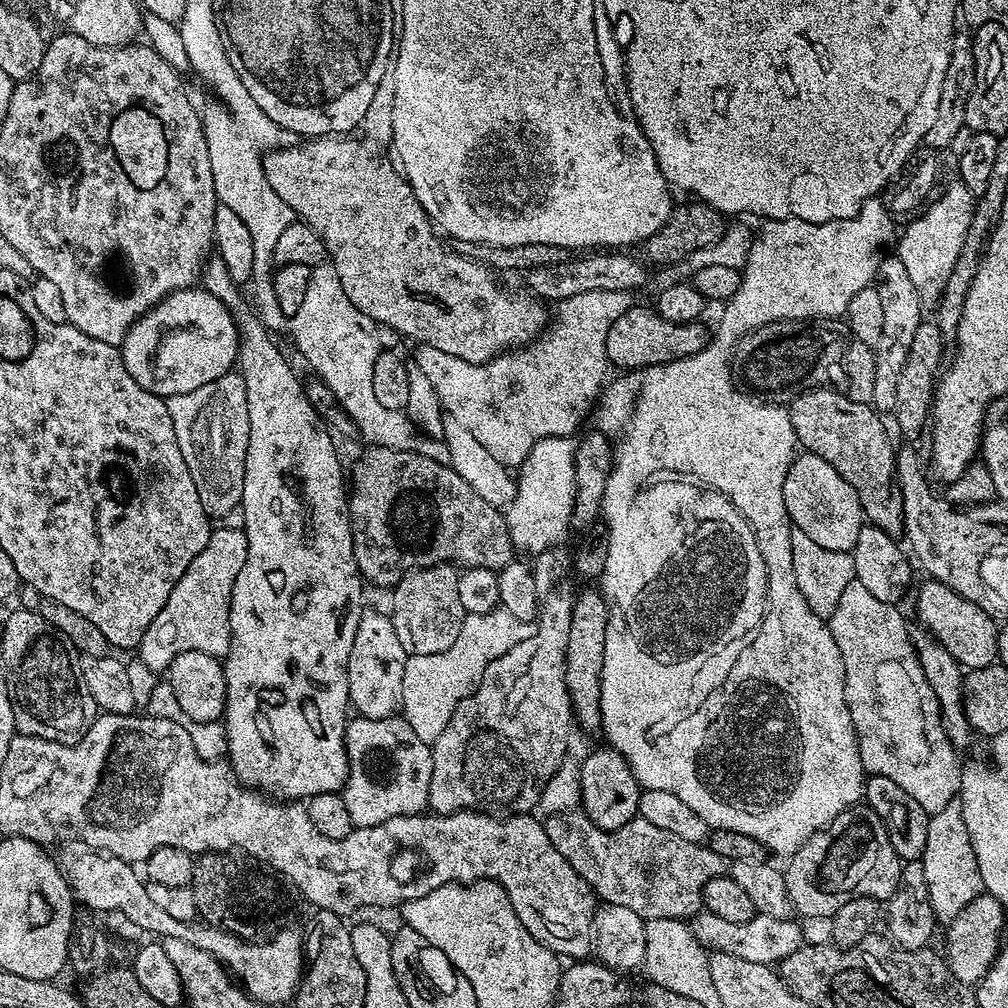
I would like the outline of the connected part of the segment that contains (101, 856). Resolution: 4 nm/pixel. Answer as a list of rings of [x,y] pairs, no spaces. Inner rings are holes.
[[[68,842],[61,848],[64,849],[58,855],[60,872],[79,903],[81,900],[86,907],[93,908],[99,914],[126,914],[126,918],[135,922],[141,933],[157,932],[160,938],[182,938],[182,942],[190,942],[198,946],[198,950],[206,950],[206,954],[210,954],[228,969],[252,999],[266,1006],[284,1004],[287,1000],[289,1003],[295,997],[306,967],[304,941],[297,929],[295,932],[291,926],[285,926],[267,942],[249,942],[223,932],[221,928],[211,928],[203,922],[178,922],[178,918],[170,918],[170,914],[159,909],[150,894],[146,894],[146,883],[140,876],[140,880],[136,877],[137,869],[133,865],[84,844]]]

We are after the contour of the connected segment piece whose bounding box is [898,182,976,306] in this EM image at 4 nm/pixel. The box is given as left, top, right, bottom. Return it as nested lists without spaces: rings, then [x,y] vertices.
[[[953,182],[938,196],[919,213],[921,216],[917,220],[912,220],[905,226],[898,249],[900,260],[910,274],[910,282],[914,282],[914,290],[918,290],[918,298],[924,306],[939,305],[942,290],[950,279],[950,270],[954,270],[954,262],[958,262],[962,242],[966,242],[970,218],[976,205],[976,197],[972,195],[972,191],[959,182]]]

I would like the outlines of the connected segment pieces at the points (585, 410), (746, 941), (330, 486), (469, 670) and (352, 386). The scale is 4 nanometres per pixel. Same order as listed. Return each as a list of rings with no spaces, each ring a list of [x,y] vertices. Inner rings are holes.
[[[590,290],[590,294],[578,294],[574,298],[566,298],[565,300],[559,301],[559,303],[555,305],[556,312],[554,308],[554,319],[551,321],[550,327],[547,329],[547,331],[543,333],[543,335],[533,340],[531,344],[523,348],[502,352],[500,353],[499,356],[492,357],[491,360],[487,360],[484,364],[471,364],[470,362],[466,362],[462,358],[458,358],[454,354],[445,354],[443,350],[434,350],[434,346],[430,346],[429,344],[419,345],[419,347],[415,349],[417,352],[416,352],[416,356],[414,356],[414,362],[418,366],[418,370],[422,370],[423,372],[425,372],[426,379],[430,381],[430,383],[432,383],[432,385],[434,386],[434,390],[438,394],[438,398],[440,399],[440,404],[442,407],[444,407],[445,413],[447,413],[447,415],[454,417],[457,420],[457,422],[459,422],[460,425],[466,426],[466,430],[470,430],[470,434],[474,434],[474,438],[478,438],[478,442],[482,442],[482,446],[486,446],[486,451],[488,451],[492,457],[498,458],[498,462],[502,462],[505,468],[509,470],[516,470],[516,469],[519,469],[521,465],[523,465],[525,458],[527,458],[530,454],[530,450],[536,449],[536,447],[539,446],[543,440],[545,440],[546,438],[550,438],[552,436],[553,437],[572,436],[573,433],[575,433],[574,431],[575,428],[578,427],[579,424],[582,423],[583,420],[587,418],[587,416],[589,419],[590,413],[593,411],[593,409],[595,409],[600,398],[600,393],[602,389],[605,387],[606,377],[609,375],[609,373],[607,374],[607,372],[610,371],[608,355],[606,354],[606,334],[610,330],[610,326],[614,322],[618,322],[618,318],[620,317],[620,315],[622,315],[622,313],[625,312],[627,308],[633,307],[634,300],[632,300],[632,298],[634,298],[632,292],[615,292],[614,290]]]
[[[704,910],[691,921],[690,929],[698,942],[712,952],[725,952],[746,958],[746,962],[776,966],[800,948],[802,928],[796,923],[795,919],[783,920],[759,914],[750,918],[750,922],[726,922],[726,918],[718,918],[718,914]]]
[[[219,258],[210,260],[202,268],[202,287],[204,291],[214,294],[214,298],[218,298],[218,302],[222,302],[222,306],[226,306],[230,310],[236,323],[236,333],[240,339],[240,345],[236,351],[236,364],[241,378],[246,382],[246,398],[250,410],[250,446],[246,450],[246,474],[240,499],[244,510],[243,529],[248,543],[248,553],[242,570],[238,570],[238,578],[234,582],[234,590],[230,598],[230,650],[222,660],[225,674],[225,704],[222,723],[225,728],[225,736],[228,739],[226,760],[232,769],[232,775],[245,788],[259,790],[281,802],[304,802],[309,796],[340,792],[348,780],[348,751],[344,745],[344,730],[350,716],[348,663],[350,662],[350,646],[354,646],[354,634],[358,634],[360,613],[365,607],[364,588],[366,589],[366,584],[354,558],[352,523],[348,517],[349,489],[346,487],[346,468],[340,465],[336,444],[332,441],[327,426],[320,421],[320,416],[316,413],[311,398],[304,393],[304,388],[300,385],[300,380],[296,377],[291,362],[284,357],[283,350],[272,341],[275,340],[273,333],[268,331],[267,326],[256,315],[253,305],[249,303],[246,296],[240,293],[243,291],[231,280],[223,262]]]
[[[501,606],[486,614],[467,613],[462,622],[462,630],[458,630],[457,640],[451,644],[447,650],[442,650],[442,654],[418,654],[409,656],[406,662],[406,671],[402,674],[402,702],[400,712],[402,719],[422,738],[422,742],[428,745],[434,743],[438,734],[446,730],[446,722],[450,722],[450,717],[454,715],[454,710],[458,710],[458,702],[462,702],[468,695],[475,690],[482,682],[482,674],[490,662],[501,660],[518,642],[526,642],[530,638],[533,625],[522,622],[522,618],[515,611]]]
[[[331,262],[316,265],[310,274],[310,286],[298,314],[290,318],[290,333],[304,360],[320,375],[320,380],[332,391],[332,396],[344,407],[354,427],[368,446],[389,448],[422,454],[426,458],[444,460],[448,448],[443,439],[430,436],[410,419],[407,411],[386,410],[374,398],[374,362],[382,351],[376,333],[376,321],[371,320],[342,290],[338,274]]]

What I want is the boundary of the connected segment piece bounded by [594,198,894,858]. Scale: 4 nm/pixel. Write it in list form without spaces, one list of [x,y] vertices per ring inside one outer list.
[[[880,198],[867,200],[860,208],[859,214],[846,218],[845,220],[831,220],[830,222],[822,222],[821,224],[806,222],[805,220],[799,220],[793,216],[786,218],[785,220],[764,220],[763,223],[761,223],[762,226],[760,232],[758,228],[758,231],[752,237],[750,254],[746,258],[746,262],[740,273],[740,285],[738,286],[738,290],[723,305],[724,313],[721,314],[720,321],[716,324],[716,336],[714,332],[714,335],[709,339],[708,343],[705,344],[704,348],[698,350],[698,354],[690,354],[684,360],[675,360],[669,364],[664,364],[664,372],[654,372],[656,404],[648,404],[648,412],[594,412],[594,422],[596,422],[595,427],[603,432],[605,436],[610,438],[614,436],[613,432],[620,432],[620,441],[615,441],[614,444],[612,468],[608,472],[608,481],[606,482],[606,490],[604,491],[604,494],[610,494],[610,492],[624,492],[624,496],[616,498],[616,508],[624,508],[624,596],[628,596],[628,600],[632,600],[632,604],[624,604],[624,612],[619,612],[611,607],[609,607],[608,610],[606,654],[604,655],[604,665],[602,666],[602,676],[604,677],[604,698],[602,701],[602,711],[600,713],[602,732],[605,732],[608,736],[612,736],[612,740],[610,740],[611,747],[618,749],[622,754],[622,758],[626,758],[626,762],[630,766],[634,778],[644,788],[676,792],[678,798],[682,798],[686,802],[686,806],[690,806],[694,810],[694,814],[698,814],[698,818],[702,818],[708,825],[722,826],[726,830],[748,832],[750,838],[758,838],[761,840],[762,846],[769,849],[773,857],[784,856],[783,858],[791,858],[796,850],[804,844],[804,841],[812,837],[813,832],[821,832],[821,830],[830,822],[834,822],[834,818],[838,814],[842,814],[844,808],[852,807],[853,803],[859,801],[862,796],[860,751],[854,742],[852,719],[844,707],[844,667],[842,666],[842,658],[836,655],[836,643],[834,642],[832,632],[829,630],[826,623],[826,621],[828,621],[834,614],[835,608],[838,607],[838,602],[842,599],[842,593],[846,590],[846,586],[850,586],[850,582],[856,579],[856,576],[854,570],[854,558],[852,557],[851,552],[826,550],[825,547],[818,546],[818,544],[815,543],[805,531],[793,527],[789,520],[786,512],[786,505],[783,501],[783,483],[786,481],[787,470],[791,466],[793,459],[798,452],[796,431],[790,422],[790,414],[788,413],[787,407],[781,406],[775,402],[761,402],[759,399],[753,398],[751,395],[741,391],[737,381],[732,375],[732,352],[736,348],[736,343],[740,341],[743,336],[750,334],[755,328],[761,328],[767,324],[772,324],[776,320],[806,320],[809,322],[817,320],[820,322],[828,322],[833,319],[831,316],[843,317],[850,306],[850,298],[854,298],[854,294],[858,294],[858,290],[869,287],[869,285],[875,281],[876,271],[880,268],[880,261],[883,260],[886,255],[886,249],[884,249],[884,247],[886,247],[892,240],[892,220],[894,220],[893,213],[889,212],[888,205]]]

